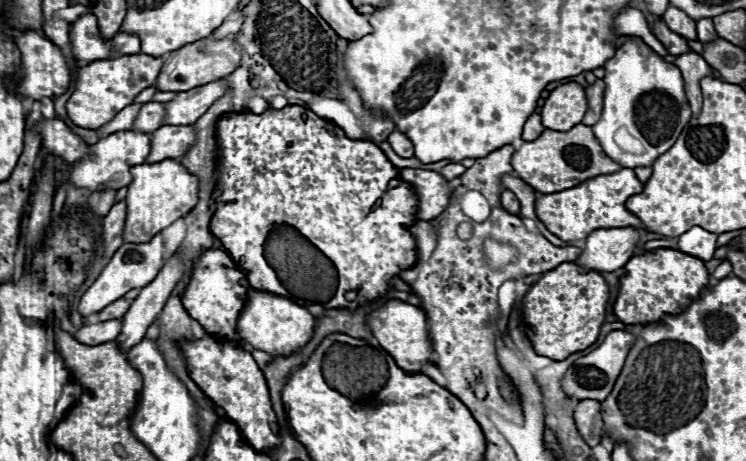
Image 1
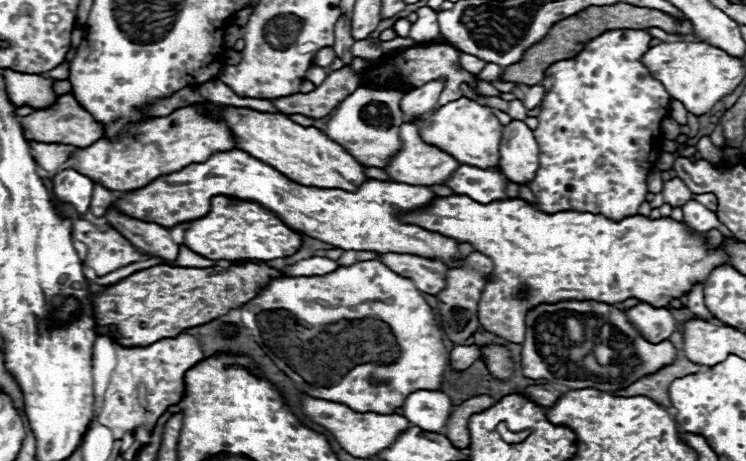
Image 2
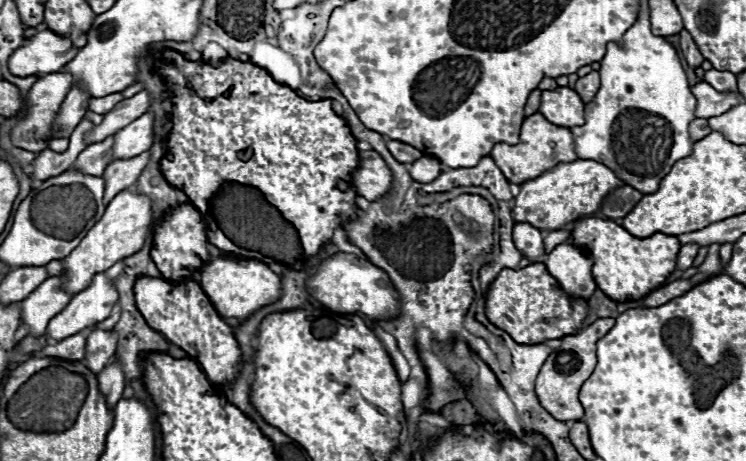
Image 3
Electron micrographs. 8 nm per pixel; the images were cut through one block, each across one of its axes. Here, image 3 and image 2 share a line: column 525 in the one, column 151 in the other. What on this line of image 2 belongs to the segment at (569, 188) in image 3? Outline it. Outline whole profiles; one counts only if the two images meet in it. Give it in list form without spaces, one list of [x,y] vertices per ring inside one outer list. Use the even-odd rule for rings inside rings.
[[[242,150],[212,154],[206,162],[190,164],[178,172],[160,176],[148,186],[134,190],[120,200],[114,200],[114,204],[130,218],[174,226],[178,222],[190,222],[206,216],[210,212],[210,198],[218,194],[236,196],[240,200],[254,200],[278,214],[290,228],[342,250],[410,252],[414,256],[442,260],[448,268],[464,266],[464,258],[458,252],[456,240],[398,220],[398,212],[410,212],[410,208],[418,208],[418,204],[430,204],[430,200],[434,200],[436,194],[428,186],[378,180],[364,182],[358,192],[302,186]]]

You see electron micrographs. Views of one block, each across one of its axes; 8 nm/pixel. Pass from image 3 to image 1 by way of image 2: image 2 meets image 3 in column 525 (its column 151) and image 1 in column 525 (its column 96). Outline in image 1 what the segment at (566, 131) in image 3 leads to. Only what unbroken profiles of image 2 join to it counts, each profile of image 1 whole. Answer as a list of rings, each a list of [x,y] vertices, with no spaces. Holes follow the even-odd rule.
[[[576,124],[568,132],[544,130],[536,140],[522,142],[512,156],[512,168],[518,174],[518,178],[522,178],[536,192],[544,194],[544,192],[560,192],[560,188],[574,188],[576,184],[588,178],[608,172],[618,172],[622,166],[604,154],[590,126]]]

